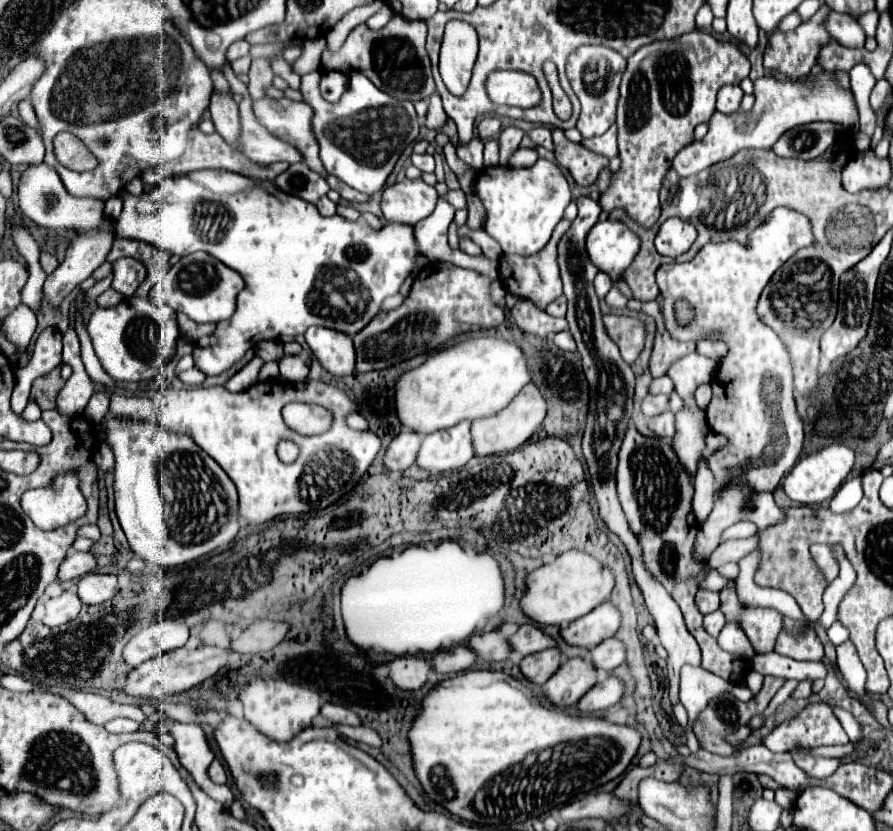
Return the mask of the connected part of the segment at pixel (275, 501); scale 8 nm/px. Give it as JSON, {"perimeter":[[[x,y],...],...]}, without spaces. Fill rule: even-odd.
{"perimeter":[[[276,379],[256,383],[240,393],[228,393],[222,385],[164,389],[154,401],[160,427],[190,433],[234,481],[238,489],[238,513],[244,525],[262,525],[282,513],[308,513],[334,505],[356,487],[382,447],[382,441],[372,431],[352,431],[346,427],[344,417],[358,407],[344,391],[322,381],[306,383],[304,391],[284,387]],[[292,401],[316,403],[328,409],[334,417],[332,431],[310,437],[292,431],[282,419],[282,407]],[[280,439],[298,443],[300,457],[296,463],[284,465],[278,459],[276,445]]]}

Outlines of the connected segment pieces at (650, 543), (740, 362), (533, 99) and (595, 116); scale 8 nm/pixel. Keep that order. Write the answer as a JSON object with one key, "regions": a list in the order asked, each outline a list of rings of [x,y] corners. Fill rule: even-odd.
{"regions":[[[[630,421],[626,437],[622,441],[622,449],[618,453],[616,489],[630,531],[638,537],[638,543],[642,547],[642,561],[646,569],[654,575],[656,581],[664,585],[670,597],[678,603],[688,631],[694,635],[702,649],[702,669],[724,677],[732,685],[738,685],[750,671],[750,661],[742,655],[724,651],[718,641],[710,637],[706,629],[702,629],[704,615],[698,613],[694,601],[694,595],[706,577],[706,569],[692,555],[698,535],[698,525],[690,525],[690,521],[696,521],[692,511],[694,483],[686,467],[678,461],[672,443],[662,437],[644,437]]],[[[778,207],[750,233],[746,245],[740,249],[720,249],[728,243],[720,243],[716,249],[716,243],[708,243],[692,261],[666,263],[656,271],[656,283],[662,295],[662,313],[670,335],[682,341],[700,341],[710,337],[712,331],[720,331],[720,339],[730,347],[716,373],[716,383],[726,395],[714,395],[706,409],[710,429],[730,439],[724,449],[708,457],[708,467],[712,469],[718,485],[744,477],[758,491],[774,491],[802,453],[804,429],[796,411],[790,353],[782,339],[760,321],[756,307],[762,289],[768,285],[776,269],[782,267],[782,263],[786,263],[798,249],[810,247],[812,243],[814,233],[810,219],[794,209]],[[680,297],[684,297],[694,311],[694,317],[684,327],[676,321],[674,307]]],[[[492,71],[486,77],[484,89],[494,105],[518,105],[526,109],[538,105],[542,99],[536,79],[522,71]]],[[[584,45],[574,55],[570,55],[566,73],[574,93],[582,103],[582,111],[578,117],[578,131],[584,139],[602,135],[616,121],[616,103],[618,103],[618,87],[622,81],[622,73],[626,71],[626,59],[620,53],[614,53],[602,45]]]]}

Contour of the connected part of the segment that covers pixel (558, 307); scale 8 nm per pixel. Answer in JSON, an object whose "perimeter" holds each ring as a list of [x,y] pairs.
{"perimeter":[[[564,294],[546,307],[546,313],[554,315],[554,317],[564,317],[566,315],[566,297],[564,297]]]}

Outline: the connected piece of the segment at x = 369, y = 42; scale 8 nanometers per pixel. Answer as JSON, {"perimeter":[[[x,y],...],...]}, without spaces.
{"perimeter":[[[394,15],[394,19],[378,31],[372,31],[366,25],[354,27],[338,51],[330,51],[328,47],[324,49],[320,67],[338,69],[340,73],[346,75],[358,71],[366,75],[384,93],[402,101],[412,101],[412,103],[420,99],[428,101],[436,85],[432,79],[430,59],[424,49],[424,43],[426,43],[426,25],[422,21],[408,21],[400,15]]]}

